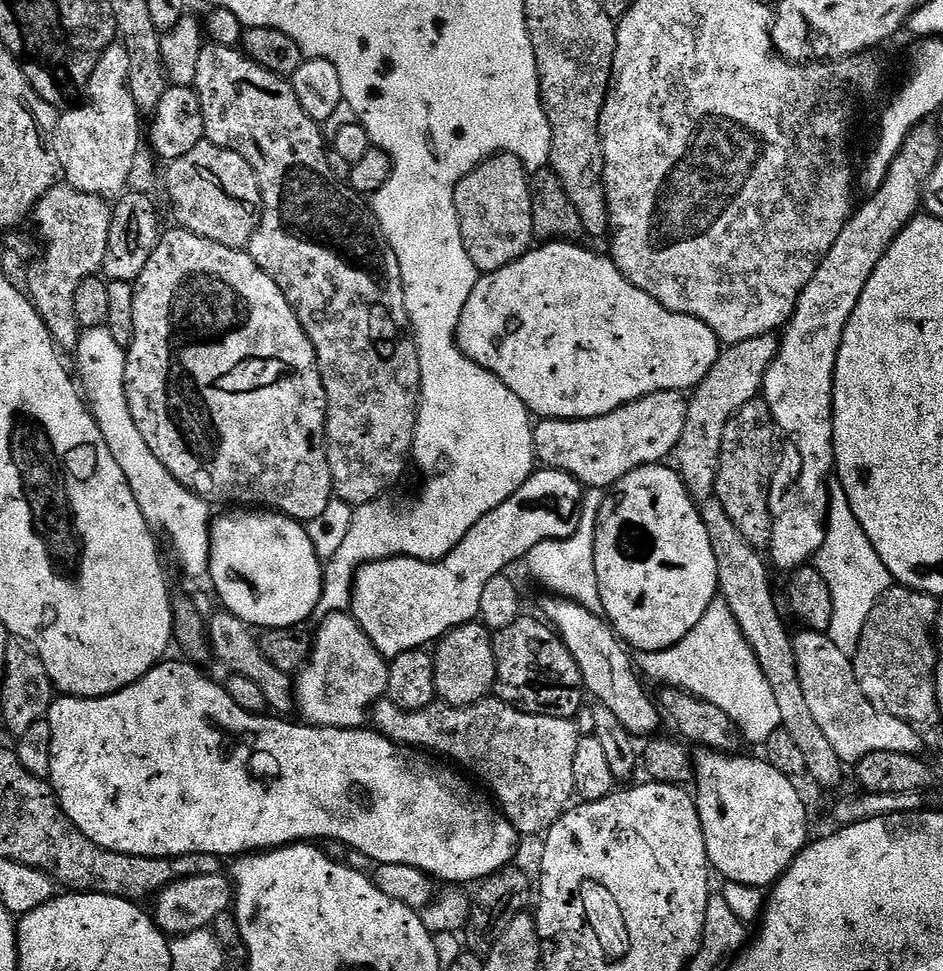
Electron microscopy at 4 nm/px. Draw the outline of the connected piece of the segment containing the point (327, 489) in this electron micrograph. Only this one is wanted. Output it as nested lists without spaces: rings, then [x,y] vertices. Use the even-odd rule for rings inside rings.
[[[172,226],[169,232],[167,229],[167,231],[161,235],[157,248],[153,254],[150,255],[150,260],[146,262],[145,269],[142,270],[141,276],[136,279],[134,287],[134,334],[132,344],[126,349],[125,394],[126,398],[128,398],[132,396],[132,392],[136,392],[136,413],[133,414],[133,420],[137,423],[142,438],[146,440],[146,444],[150,450],[153,451],[154,458],[158,458],[158,462],[170,472],[182,487],[188,488],[194,495],[200,496],[201,499],[207,501],[209,505],[217,506],[216,504],[228,504],[224,506],[255,506],[257,509],[278,512],[281,516],[289,516],[290,519],[301,522],[318,519],[319,516],[327,510],[328,503],[333,503],[334,500],[330,466],[324,453],[324,421],[328,419],[328,399],[326,398],[326,390],[322,386],[322,376],[317,362],[317,352],[314,350],[312,340],[306,334],[306,330],[302,330],[302,326],[298,322],[298,318],[294,314],[294,310],[290,306],[286,294],[282,294],[282,290],[274,282],[274,278],[270,278],[270,274],[266,274],[260,269],[258,262],[254,262],[254,258],[247,250],[227,248],[218,242],[210,242],[210,238],[202,238],[198,234],[188,232],[185,228]]]

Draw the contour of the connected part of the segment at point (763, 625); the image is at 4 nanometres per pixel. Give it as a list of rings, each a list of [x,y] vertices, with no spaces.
[[[707,499],[699,505],[699,510],[706,526],[706,534],[710,534],[710,546],[714,546],[714,562],[718,562],[719,595],[726,602],[726,606],[730,606],[730,614],[734,614],[746,642],[757,658],[762,674],[766,676],[766,682],[770,684],[770,690],[774,692],[781,725],[801,750],[807,775],[811,778],[813,776],[824,788],[836,788],[844,776],[840,769],[843,768],[842,762],[838,754],[834,754],[830,742],[826,742],[826,734],[822,734],[818,722],[814,722],[814,714],[810,714],[810,706],[806,706],[806,700],[802,698],[796,659],[792,653],[793,639],[790,632],[788,636],[783,622],[780,621],[780,612],[776,609],[776,600],[772,597],[771,586],[768,585],[769,565],[765,557],[751,544],[747,544],[742,534],[738,534],[738,530],[730,522],[730,516],[726,514],[726,510],[722,510],[719,500]]]

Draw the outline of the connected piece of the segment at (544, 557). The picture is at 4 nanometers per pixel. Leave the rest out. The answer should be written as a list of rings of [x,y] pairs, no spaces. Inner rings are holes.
[[[585,491],[584,509],[578,522],[578,530],[574,530],[574,534],[570,534],[570,538],[565,540],[547,540],[534,546],[534,550],[530,550],[526,557],[529,574],[548,591],[545,593],[562,600],[572,600],[594,613],[601,611],[598,574],[594,570],[594,542],[601,500],[599,491]]]

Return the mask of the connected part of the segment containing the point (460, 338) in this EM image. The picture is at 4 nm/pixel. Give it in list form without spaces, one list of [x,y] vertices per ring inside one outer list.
[[[544,242],[533,247],[522,258],[510,262],[510,266],[502,266],[502,270],[483,273],[477,279],[470,298],[466,298],[460,325],[456,327],[456,343],[460,351],[475,364],[498,377],[510,390],[514,390],[514,394],[518,394],[521,402],[528,407],[529,413],[550,420],[589,420],[610,414],[630,402],[641,400],[642,397],[655,392],[684,394],[696,389],[706,378],[706,374],[710,374],[714,362],[722,351],[716,332],[710,330],[710,326],[706,326],[706,322],[698,318],[666,310],[666,306],[650,298],[650,294],[638,290],[638,286],[631,284],[607,255],[599,256],[588,248],[579,248],[580,246],[576,242]]]

